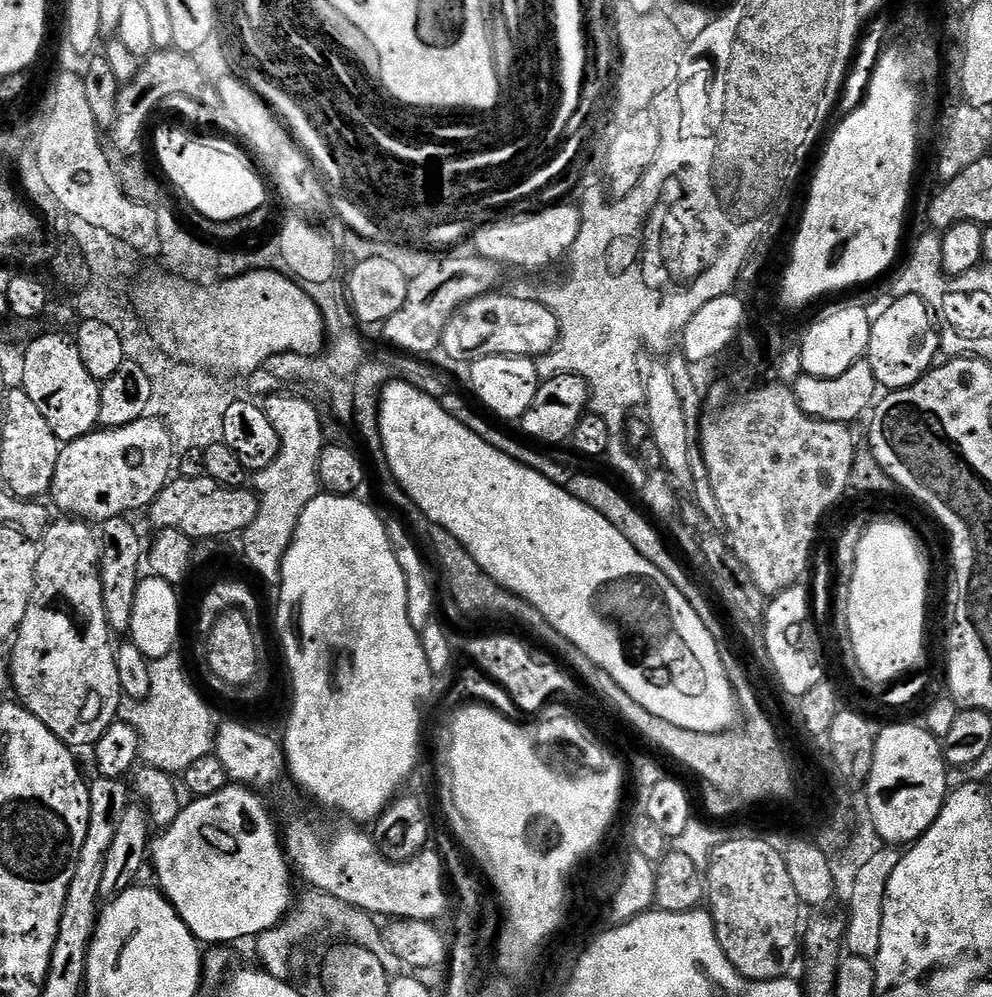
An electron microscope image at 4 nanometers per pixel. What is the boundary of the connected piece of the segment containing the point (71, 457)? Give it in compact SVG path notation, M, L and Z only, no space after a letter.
M145 418L130 422L125 428L93 430L61 447L50 500L64 511L61 513L65 517L103 522L115 516L128 516L139 508L147 509L169 484L171 472L174 445L163 420Z

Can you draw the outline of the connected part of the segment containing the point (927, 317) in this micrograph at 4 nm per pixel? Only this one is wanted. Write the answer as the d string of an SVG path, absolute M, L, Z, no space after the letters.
M897 296L891 302L893 304L872 321L866 353L877 385L884 390L908 388L918 382L937 363L940 352L938 324L928 303L917 296Z

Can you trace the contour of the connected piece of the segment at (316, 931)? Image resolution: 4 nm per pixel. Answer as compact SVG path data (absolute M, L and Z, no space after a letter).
M311 894L304 900L304 912L293 911L284 917L279 924L274 925L270 930L266 930L261 936L255 937L256 956L260 959L259 967L269 972L274 978L284 981L291 981L292 959L296 956L296 947L303 940L308 940L311 936L317 936L320 940L327 942L344 942L357 944L365 947L371 953L376 954L384 965L390 977L403 976L406 972L402 959L398 958L384 937L384 929L381 921L377 917L371 916L366 910L358 906L350 906L350 902L342 902L342 898L325 896L323 894Z

